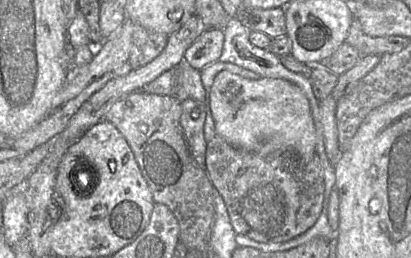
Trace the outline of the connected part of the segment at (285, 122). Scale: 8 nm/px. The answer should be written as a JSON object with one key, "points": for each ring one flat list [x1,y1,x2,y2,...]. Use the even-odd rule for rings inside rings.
{"points":[[221,71,211,86,209,103,216,135,234,147,259,155,281,151,292,151,301,156,316,153,316,133,309,101,297,85,287,80,249,80]]}

